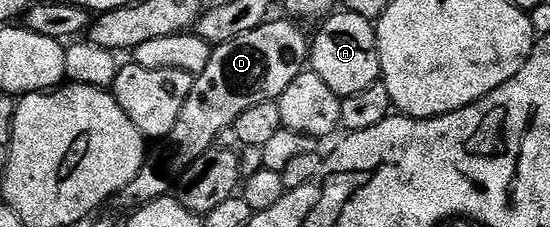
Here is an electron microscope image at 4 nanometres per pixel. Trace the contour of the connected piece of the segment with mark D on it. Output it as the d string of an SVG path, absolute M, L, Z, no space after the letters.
M268 19L256 31L248 31L244 35L236 35L236 39L228 39L228 43L216 45L211 48L208 67L200 71L192 83L192 92L188 94L188 99L184 102L184 108L180 110L180 119L176 119L176 127L170 134L162 138L149 150L146 162L140 167L140 175L128 183L114 198L112 205L125 211L139 209L141 205L152 203L156 199L167 196L177 186L178 177L200 159L209 149L215 148L218 136L222 132L229 130L248 107L256 107L256 103L265 101L277 101L292 87L292 83L304 72L308 65L311 42L308 40L306 33L301 24L295 23L290 19L281 19L274 21Z

